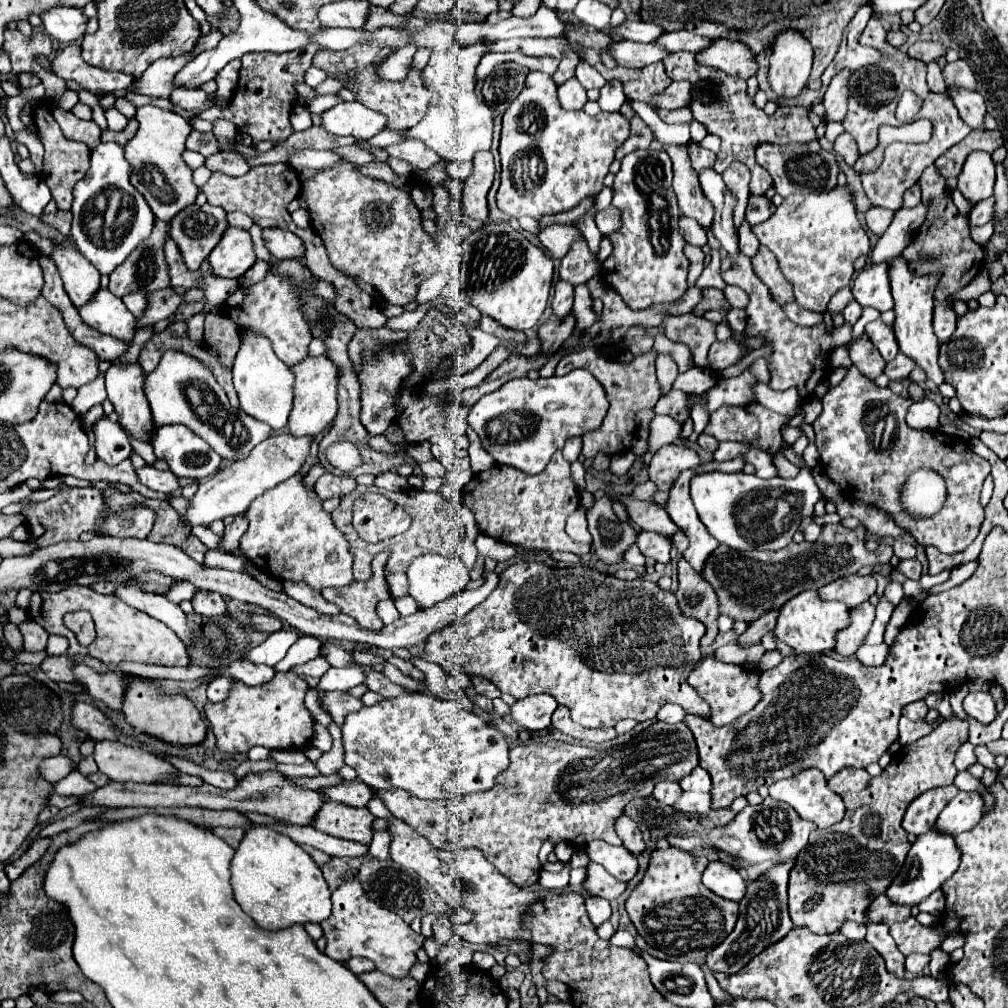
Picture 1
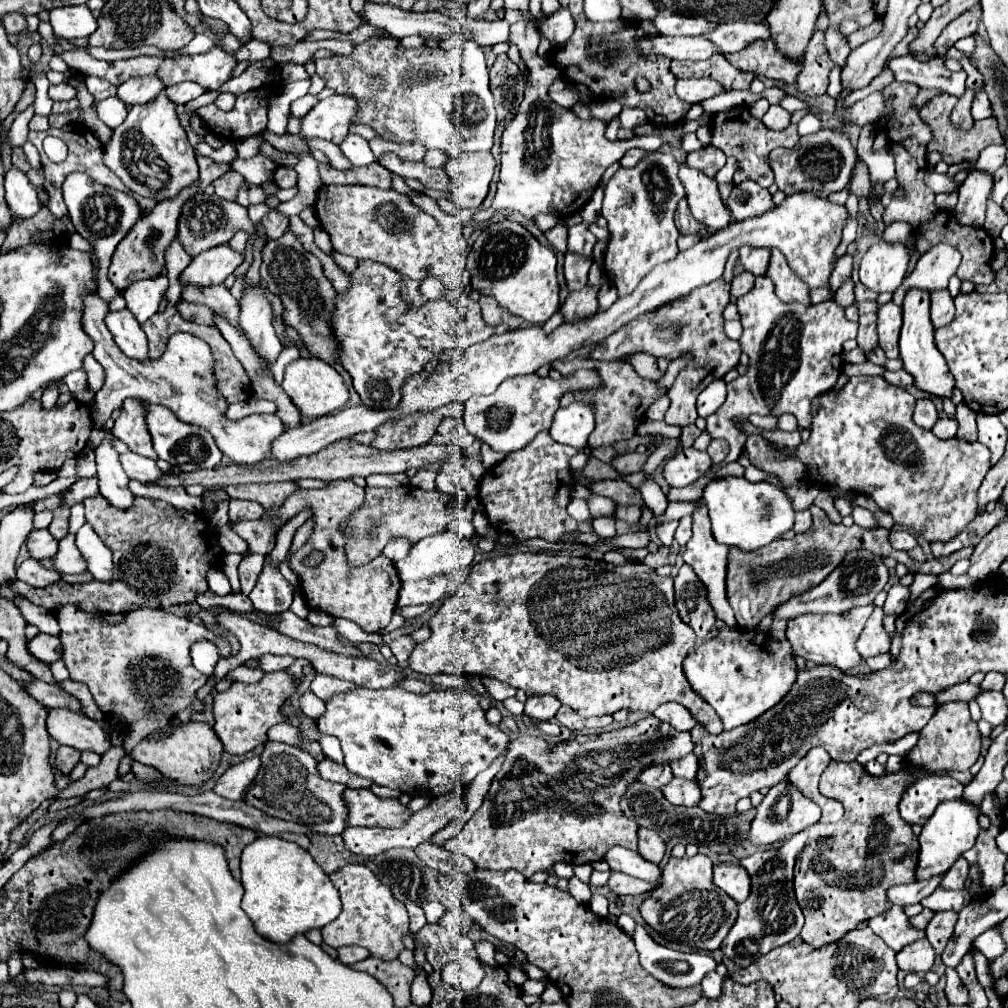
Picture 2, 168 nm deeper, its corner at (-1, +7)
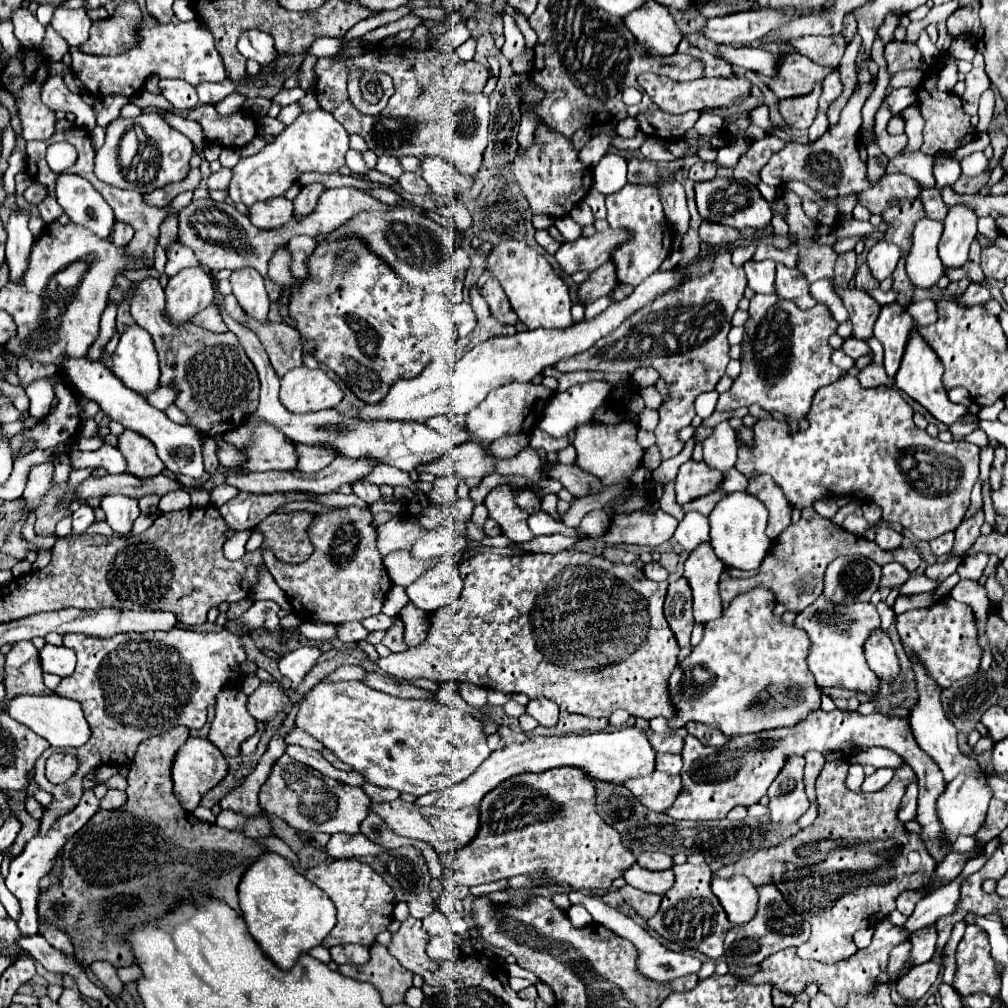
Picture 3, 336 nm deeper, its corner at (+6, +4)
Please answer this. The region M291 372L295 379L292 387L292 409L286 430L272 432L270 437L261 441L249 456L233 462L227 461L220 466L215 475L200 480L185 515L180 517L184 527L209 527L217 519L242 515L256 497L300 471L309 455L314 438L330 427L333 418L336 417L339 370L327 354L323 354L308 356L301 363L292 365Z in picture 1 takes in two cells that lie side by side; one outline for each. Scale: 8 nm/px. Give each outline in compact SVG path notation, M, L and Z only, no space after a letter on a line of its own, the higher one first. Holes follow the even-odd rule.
M308 356L301 363L291 366L295 376L292 387L292 409L288 417L286 431L297 437L315 438L333 422L338 410L338 376L335 363L327 357Z
M286 430L272 432L270 437L261 441L249 456L233 462L227 461L220 466L215 475L200 480L185 515L180 517L181 523L184 527L196 529L197 526L209 527L217 519L222 520L230 515L242 515L256 497L300 471L313 441L314 438L293 436Z

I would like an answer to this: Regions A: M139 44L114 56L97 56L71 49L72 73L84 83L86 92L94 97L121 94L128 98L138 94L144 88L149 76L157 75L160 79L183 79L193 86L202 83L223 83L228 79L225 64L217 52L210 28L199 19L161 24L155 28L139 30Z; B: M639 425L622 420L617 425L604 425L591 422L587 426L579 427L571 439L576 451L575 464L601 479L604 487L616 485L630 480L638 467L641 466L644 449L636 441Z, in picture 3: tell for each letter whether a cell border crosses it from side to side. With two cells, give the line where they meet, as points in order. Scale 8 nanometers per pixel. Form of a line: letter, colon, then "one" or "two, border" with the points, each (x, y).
A: one
B: one

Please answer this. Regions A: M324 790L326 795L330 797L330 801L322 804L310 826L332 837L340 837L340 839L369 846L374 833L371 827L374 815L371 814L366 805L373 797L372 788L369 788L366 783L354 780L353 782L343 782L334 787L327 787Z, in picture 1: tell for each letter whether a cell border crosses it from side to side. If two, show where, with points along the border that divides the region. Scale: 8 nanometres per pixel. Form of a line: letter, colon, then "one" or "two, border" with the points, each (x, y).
A: two, border (330, 801), (333, 800), (350, 806), (366, 806)

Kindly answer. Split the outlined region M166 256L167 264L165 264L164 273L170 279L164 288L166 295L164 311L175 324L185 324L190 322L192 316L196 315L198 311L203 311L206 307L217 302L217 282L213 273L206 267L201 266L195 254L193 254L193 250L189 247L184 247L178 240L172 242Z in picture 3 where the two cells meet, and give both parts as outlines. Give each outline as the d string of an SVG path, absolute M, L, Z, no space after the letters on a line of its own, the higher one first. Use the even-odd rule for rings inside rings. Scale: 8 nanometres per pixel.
M178 240L172 242L171 247L167 250L167 264L165 264L164 273L171 278L177 275L179 271L187 267L195 267L200 263L196 259L193 250L184 247Z
M199 264L182 269L168 280L165 289L166 311L175 324L190 322L193 315L218 300L217 282L212 272Z

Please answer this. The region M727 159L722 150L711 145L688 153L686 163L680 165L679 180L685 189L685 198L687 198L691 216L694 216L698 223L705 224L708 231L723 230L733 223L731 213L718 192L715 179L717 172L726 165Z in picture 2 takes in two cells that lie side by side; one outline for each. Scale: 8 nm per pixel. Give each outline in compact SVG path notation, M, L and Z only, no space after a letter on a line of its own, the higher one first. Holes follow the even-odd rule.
M711 145L688 153L686 164L710 178L715 178L717 172L726 165L727 159L722 150Z
M686 163L680 165L679 180L685 189L685 198L698 223L705 224L708 231L718 231L733 223L733 218L725 206L715 178L710 178L690 168Z

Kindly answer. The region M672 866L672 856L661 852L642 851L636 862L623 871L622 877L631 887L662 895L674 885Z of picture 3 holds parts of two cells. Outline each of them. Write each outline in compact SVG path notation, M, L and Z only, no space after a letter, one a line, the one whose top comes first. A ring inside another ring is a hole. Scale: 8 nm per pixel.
M652 851L640 852L636 863L643 869L650 869L650 871L663 871L674 866L672 856Z
M635 862L623 871L622 877L631 887L647 893L662 895L674 885L675 875L671 868L663 871L650 871L650 869L643 869Z

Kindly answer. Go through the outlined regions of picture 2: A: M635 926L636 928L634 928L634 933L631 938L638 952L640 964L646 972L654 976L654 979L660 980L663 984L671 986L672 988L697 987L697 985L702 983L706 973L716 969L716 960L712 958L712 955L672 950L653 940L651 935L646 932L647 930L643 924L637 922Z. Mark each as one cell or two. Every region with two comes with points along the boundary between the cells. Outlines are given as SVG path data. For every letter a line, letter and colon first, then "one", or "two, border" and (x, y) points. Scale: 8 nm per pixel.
A: one

